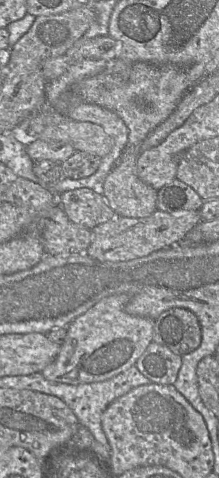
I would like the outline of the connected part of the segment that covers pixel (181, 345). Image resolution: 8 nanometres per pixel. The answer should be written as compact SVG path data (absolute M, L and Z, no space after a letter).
M185 308L163 312L154 322L153 341L176 354L185 355L201 343L201 326L197 316Z

